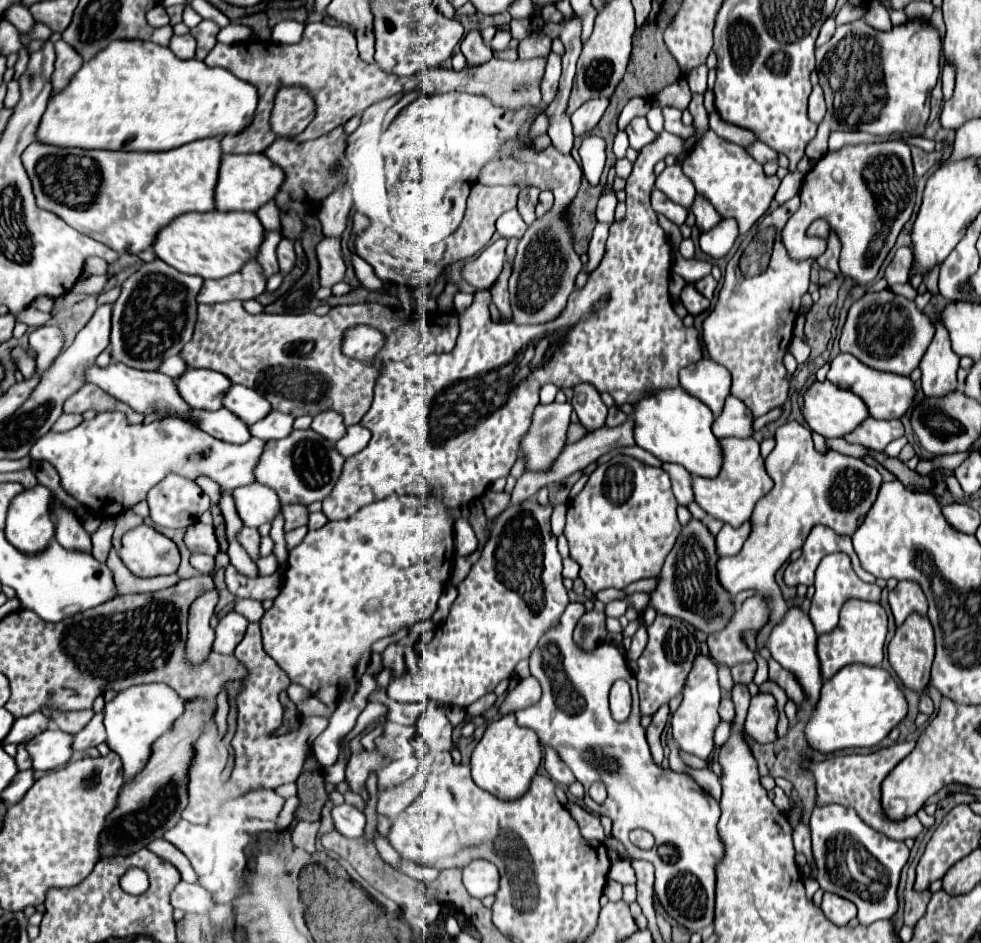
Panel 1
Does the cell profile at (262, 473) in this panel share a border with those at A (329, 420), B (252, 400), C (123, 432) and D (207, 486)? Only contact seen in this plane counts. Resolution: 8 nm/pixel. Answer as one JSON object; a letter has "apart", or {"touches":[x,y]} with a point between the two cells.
{"A":{"touches":[321,435]},"B":"apart","C":{"touches":[257,461]},"D":"apart"}

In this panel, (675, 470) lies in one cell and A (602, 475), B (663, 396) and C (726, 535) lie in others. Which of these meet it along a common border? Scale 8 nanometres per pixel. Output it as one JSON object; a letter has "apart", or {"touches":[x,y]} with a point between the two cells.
{"A":{"touches":[670,484]},"B":{"touches":[680,465]},"C":"apart"}

